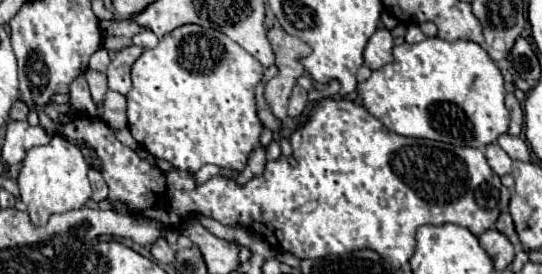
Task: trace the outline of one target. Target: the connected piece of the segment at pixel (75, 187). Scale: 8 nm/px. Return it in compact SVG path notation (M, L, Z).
M56 135L48 145L30 149L18 175L18 187L32 225L46 225L52 213L66 213L84 207L92 197L92 187L86 177L88 169L90 165L86 163L82 151L64 137Z

